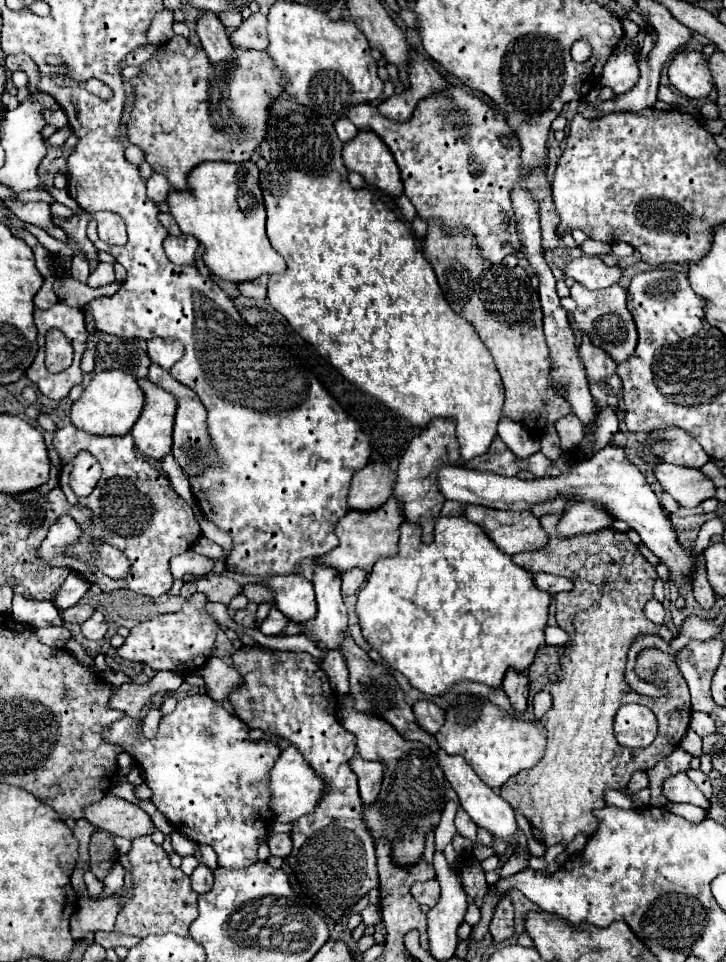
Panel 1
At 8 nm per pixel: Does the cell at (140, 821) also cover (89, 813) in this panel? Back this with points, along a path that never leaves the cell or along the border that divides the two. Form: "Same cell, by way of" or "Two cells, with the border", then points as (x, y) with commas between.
Same cell, by way of (120, 821)

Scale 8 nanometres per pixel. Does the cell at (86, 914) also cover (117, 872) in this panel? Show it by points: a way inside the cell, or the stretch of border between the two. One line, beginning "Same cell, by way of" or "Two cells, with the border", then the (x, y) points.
Two cells, with the border (101, 899), (107, 898), (109, 895), (119, 892), (124, 887), (126, 872)

